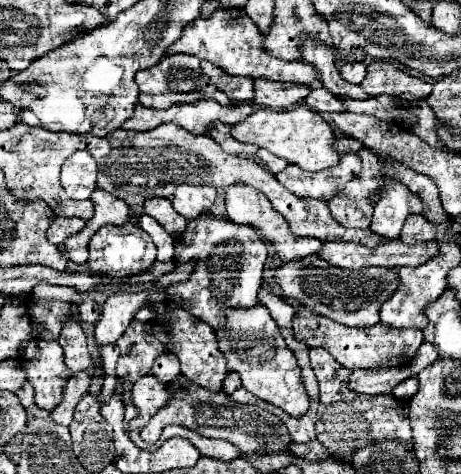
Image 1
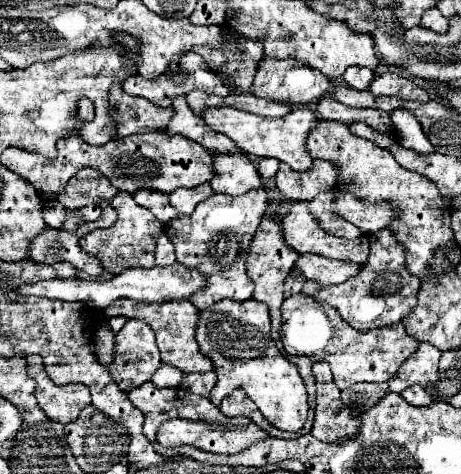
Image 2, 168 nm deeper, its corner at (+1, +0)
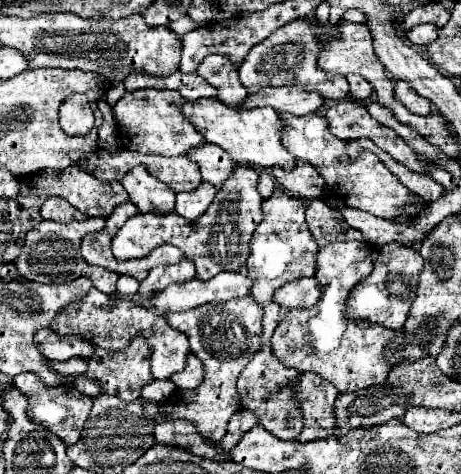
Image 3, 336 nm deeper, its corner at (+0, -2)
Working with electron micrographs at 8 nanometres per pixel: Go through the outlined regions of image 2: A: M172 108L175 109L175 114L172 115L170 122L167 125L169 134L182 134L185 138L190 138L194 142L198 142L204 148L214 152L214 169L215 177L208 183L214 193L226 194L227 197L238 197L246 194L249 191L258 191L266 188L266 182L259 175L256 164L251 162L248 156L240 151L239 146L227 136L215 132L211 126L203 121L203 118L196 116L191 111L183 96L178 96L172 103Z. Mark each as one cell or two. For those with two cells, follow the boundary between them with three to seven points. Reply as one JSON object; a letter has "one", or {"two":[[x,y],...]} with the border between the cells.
{"A":{"two":[[241,152],[227,153],[214,153]]}}

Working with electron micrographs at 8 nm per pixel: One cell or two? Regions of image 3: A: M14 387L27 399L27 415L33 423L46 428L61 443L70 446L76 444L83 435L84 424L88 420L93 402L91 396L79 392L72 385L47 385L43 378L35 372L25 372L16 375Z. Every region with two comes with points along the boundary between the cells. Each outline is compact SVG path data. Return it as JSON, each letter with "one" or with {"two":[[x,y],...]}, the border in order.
{"A":"one"}

